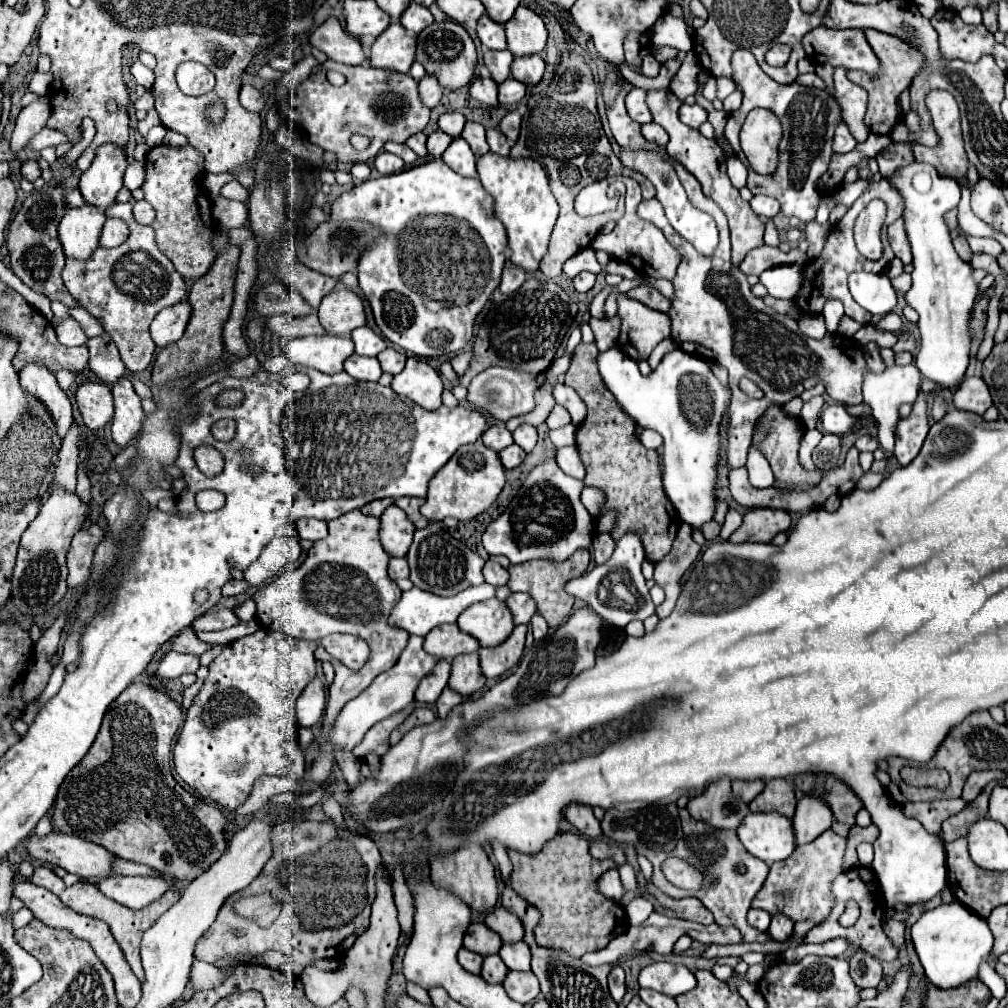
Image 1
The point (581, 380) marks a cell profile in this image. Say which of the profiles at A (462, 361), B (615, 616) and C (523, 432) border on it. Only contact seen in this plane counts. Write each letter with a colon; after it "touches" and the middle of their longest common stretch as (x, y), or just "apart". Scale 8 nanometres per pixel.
A: apart
B: touches (640, 538)
C: apart

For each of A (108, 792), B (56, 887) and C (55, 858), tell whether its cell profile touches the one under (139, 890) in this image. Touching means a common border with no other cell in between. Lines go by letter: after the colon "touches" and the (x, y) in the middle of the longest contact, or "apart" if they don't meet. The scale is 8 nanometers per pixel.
A: touches (169, 877)
B: touches (127, 906)
C: touches (107, 876)

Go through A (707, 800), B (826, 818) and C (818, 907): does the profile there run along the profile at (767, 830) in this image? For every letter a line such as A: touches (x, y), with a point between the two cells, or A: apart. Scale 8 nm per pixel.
A: touches (742, 821)
B: touches (794, 831)
C: touches (785, 858)

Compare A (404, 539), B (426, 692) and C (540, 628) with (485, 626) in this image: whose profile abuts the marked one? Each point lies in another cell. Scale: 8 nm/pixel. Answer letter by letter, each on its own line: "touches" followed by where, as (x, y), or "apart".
A: apart
B: apart
C: apart

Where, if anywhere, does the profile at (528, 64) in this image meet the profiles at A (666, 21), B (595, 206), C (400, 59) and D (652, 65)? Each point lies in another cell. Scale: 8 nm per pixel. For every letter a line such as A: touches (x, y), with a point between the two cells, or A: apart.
A: apart
B: apart
C: apart
D: apart

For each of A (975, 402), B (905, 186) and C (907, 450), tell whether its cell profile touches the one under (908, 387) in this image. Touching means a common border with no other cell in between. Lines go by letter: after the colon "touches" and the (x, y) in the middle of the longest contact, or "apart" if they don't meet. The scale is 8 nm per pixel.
A: apart
B: touches (918, 370)
C: touches (895, 435)

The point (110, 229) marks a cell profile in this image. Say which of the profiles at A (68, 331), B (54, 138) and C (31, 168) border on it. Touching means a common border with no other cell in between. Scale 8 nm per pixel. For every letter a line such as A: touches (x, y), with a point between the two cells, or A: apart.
A: apart
B: apart
C: apart

